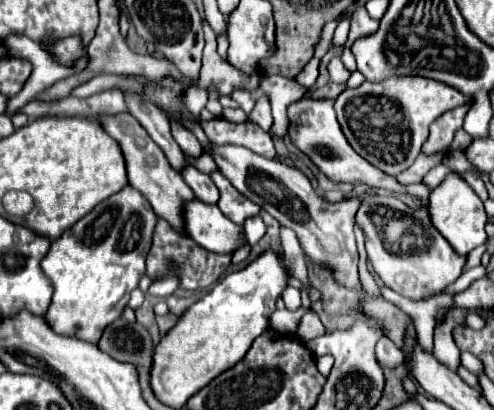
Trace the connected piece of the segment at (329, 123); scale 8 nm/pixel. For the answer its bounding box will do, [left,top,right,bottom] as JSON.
[288,99,430,207]

